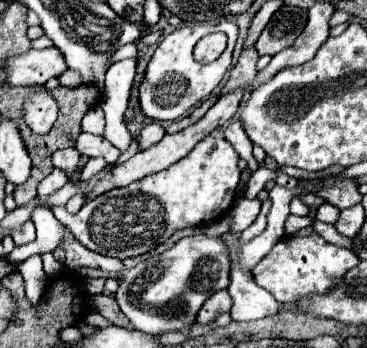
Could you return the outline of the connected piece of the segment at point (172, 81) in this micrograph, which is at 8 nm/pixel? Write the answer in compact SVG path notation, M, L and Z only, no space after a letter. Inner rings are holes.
M222 20L220 24L214 24L214 26L210 26L210 24L184 24L182 28L168 34L158 44L154 56L148 62L144 80L140 84L140 94L138 94L140 110L150 120L156 120L156 122L180 120L194 104L198 104L206 96L210 96L212 90L222 82L226 70L232 64L232 52L236 46L236 38L238 38L238 24L232 20ZM212 32L224 32L228 36L228 46L220 54L218 60L214 60L210 64L200 64L194 60L192 50L200 38L204 38L206 34L212 34Z

